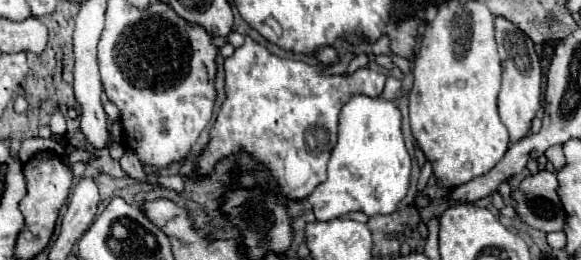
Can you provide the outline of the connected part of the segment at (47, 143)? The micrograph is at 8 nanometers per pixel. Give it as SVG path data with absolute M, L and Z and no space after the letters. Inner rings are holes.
M35 137L35 139L25 139L21 143L21 151L19 151L19 159L25 163L31 155L35 155L37 151L53 151L57 155L63 153L63 147L65 143L57 143L53 139L41 139L41 137Z

